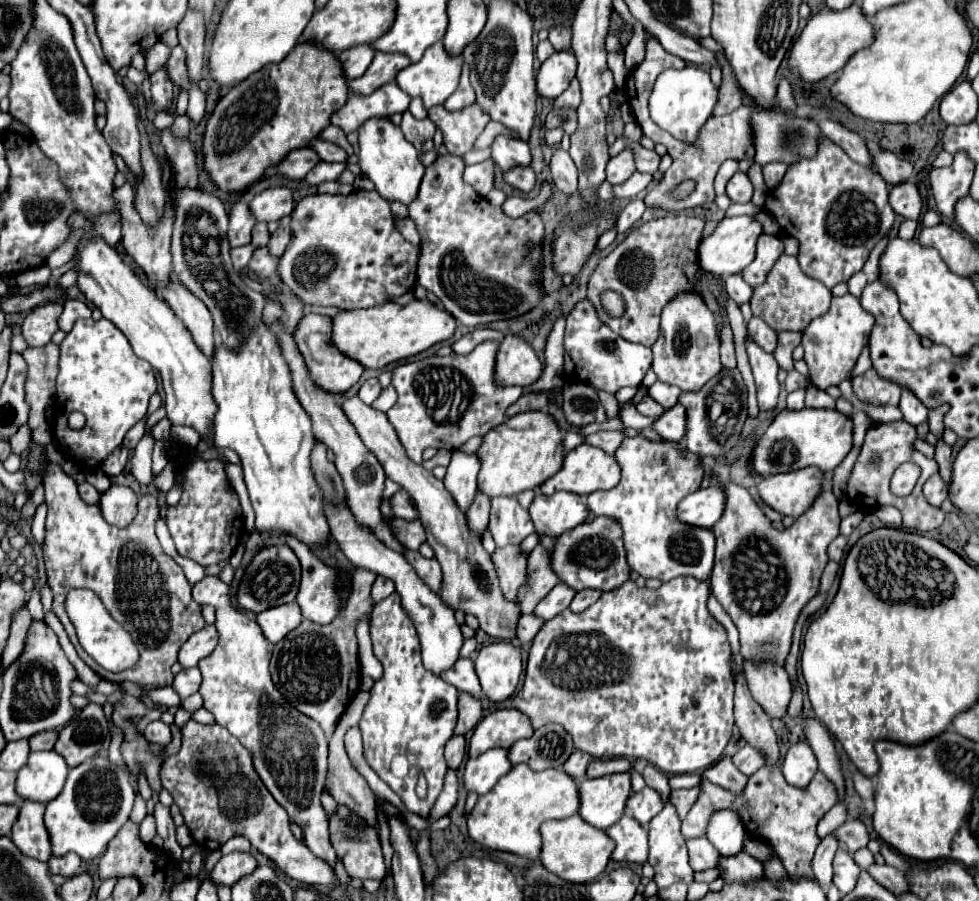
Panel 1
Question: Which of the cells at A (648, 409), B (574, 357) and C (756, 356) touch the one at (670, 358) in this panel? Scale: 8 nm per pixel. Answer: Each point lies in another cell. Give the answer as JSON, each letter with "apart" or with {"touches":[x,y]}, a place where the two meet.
{"A":"apart","B":{"touches":[652,357]},"C":"apart"}

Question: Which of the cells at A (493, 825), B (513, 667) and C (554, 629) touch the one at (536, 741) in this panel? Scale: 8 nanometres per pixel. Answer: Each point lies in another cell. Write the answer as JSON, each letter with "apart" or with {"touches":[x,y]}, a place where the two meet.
{"A":{"touches":[536,770]},"B":"apart","C":{"touches":[564,728]}}

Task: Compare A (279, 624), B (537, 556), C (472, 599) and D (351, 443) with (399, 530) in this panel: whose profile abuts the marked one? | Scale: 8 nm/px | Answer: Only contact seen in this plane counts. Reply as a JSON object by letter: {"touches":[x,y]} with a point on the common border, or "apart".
{"A":"apart","B":"apart","C":{"touches":[423,527]},"D":{"touches":[393,535]}}

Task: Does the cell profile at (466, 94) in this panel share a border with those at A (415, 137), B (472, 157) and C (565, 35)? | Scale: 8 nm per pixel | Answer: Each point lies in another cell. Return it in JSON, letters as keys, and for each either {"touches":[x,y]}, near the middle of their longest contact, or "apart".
{"A":"apart","B":"apart","C":"apart"}

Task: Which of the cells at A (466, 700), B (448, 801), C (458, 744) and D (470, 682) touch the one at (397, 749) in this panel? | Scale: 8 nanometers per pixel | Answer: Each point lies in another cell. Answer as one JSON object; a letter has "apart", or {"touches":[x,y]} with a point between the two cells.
{"A":{"touches":[457,712]},"B":{"touches":[440,791]},"C":{"touches":[443,752]},"D":{"touches":[449,683]}}

